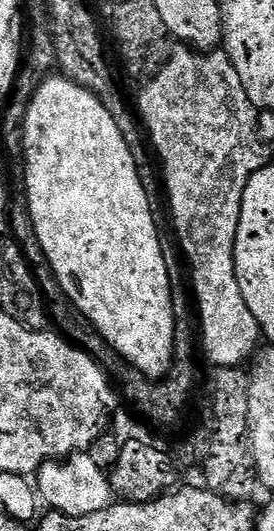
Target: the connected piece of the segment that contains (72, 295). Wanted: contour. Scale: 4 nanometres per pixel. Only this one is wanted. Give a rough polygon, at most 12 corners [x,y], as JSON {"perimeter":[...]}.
{"perimeter":[[40,80],[21,126],[55,281],[152,379],[171,273],[121,127]]}

